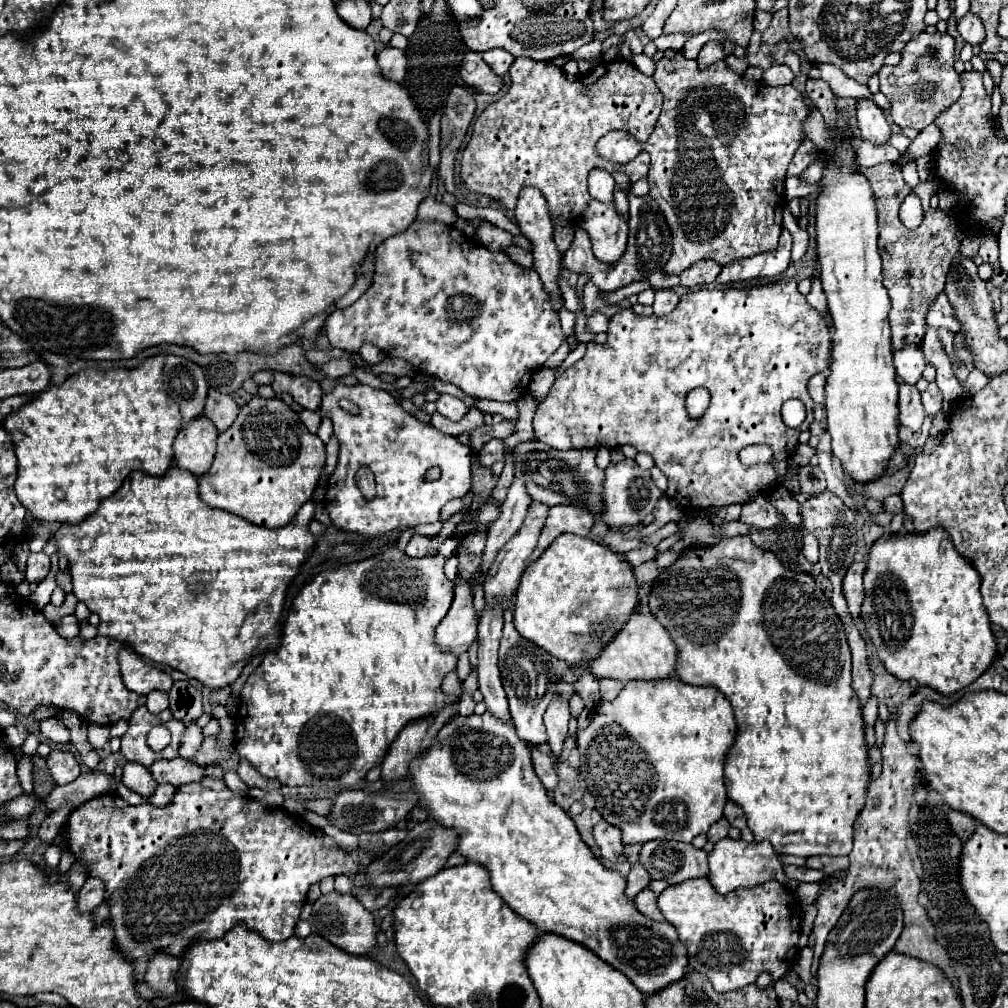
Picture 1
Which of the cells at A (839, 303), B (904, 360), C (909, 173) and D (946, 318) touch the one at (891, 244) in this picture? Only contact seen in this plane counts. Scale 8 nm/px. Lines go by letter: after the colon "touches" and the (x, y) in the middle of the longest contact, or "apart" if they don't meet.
A: touches (880, 256)
B: touches (906, 344)
C: touches (906, 182)
D: touches (930, 304)

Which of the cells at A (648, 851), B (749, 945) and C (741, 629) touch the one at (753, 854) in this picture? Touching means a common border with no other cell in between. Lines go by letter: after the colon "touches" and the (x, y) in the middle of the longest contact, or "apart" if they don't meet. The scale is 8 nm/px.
A: touches (707, 864)
B: touches (741, 887)
C: touches (770, 843)

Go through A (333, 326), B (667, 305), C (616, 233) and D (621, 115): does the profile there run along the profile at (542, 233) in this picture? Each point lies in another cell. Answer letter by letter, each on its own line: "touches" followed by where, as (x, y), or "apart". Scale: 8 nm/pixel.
A: touches (544, 291)
B: apart
C: apart
D: touches (544, 199)

